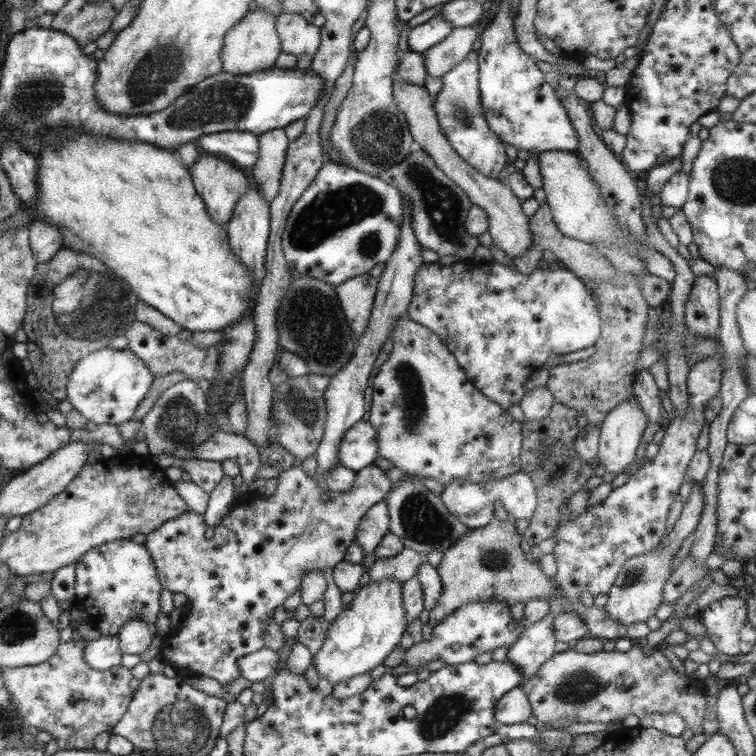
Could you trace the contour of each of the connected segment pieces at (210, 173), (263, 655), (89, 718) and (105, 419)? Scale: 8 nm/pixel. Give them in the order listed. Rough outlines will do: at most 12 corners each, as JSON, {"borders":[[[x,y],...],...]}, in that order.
{"borders":[[[201,155],[191,165],[193,186],[209,217],[227,225],[248,191],[237,168]],[[267,645],[239,658],[242,677],[261,682],[279,667]],[[85,642],[4,669],[23,726],[89,750],[128,710],[131,674]],[[107,346],[75,362],[69,404],[95,425],[131,420],[152,380]]]}

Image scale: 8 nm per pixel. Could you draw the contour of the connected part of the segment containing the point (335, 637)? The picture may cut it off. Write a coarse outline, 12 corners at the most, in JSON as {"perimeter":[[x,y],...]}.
{"perimeter":[[369,582],[312,656],[333,686],[382,664],[407,630],[404,584]]}

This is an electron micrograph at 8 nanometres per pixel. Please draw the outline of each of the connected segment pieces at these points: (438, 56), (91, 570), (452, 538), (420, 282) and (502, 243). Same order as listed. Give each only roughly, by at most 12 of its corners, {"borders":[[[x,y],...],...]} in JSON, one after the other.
{"borders":[[[471,27],[453,28],[420,53],[425,74],[437,78],[472,51]],[[96,546],[75,562],[75,605],[101,635],[152,626],[160,584],[147,547]],[[422,480],[388,492],[388,532],[424,558],[470,531]],[[556,261],[424,263],[405,315],[507,412],[599,314]],[[396,78],[392,96],[415,146],[488,215],[495,248],[533,246],[522,201],[451,148],[424,87]]]}

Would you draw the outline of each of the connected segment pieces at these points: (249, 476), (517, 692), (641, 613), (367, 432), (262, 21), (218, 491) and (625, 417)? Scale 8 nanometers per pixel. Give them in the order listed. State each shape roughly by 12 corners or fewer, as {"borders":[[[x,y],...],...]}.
{"borders":[[[217,430],[193,449],[196,460],[233,460],[255,480],[258,448],[243,434]],[[519,687],[496,702],[499,725],[532,721],[528,698]],[[701,483],[673,530],[621,565],[603,608],[625,626],[662,603],[675,554],[704,509]],[[355,422],[337,446],[339,465],[355,474],[372,465],[376,429]],[[258,8],[225,34],[223,72],[274,66],[276,17]],[[227,476],[209,495],[205,526],[215,528],[230,515],[235,499]],[[639,403],[617,405],[598,428],[594,463],[621,474],[648,423]]]}

